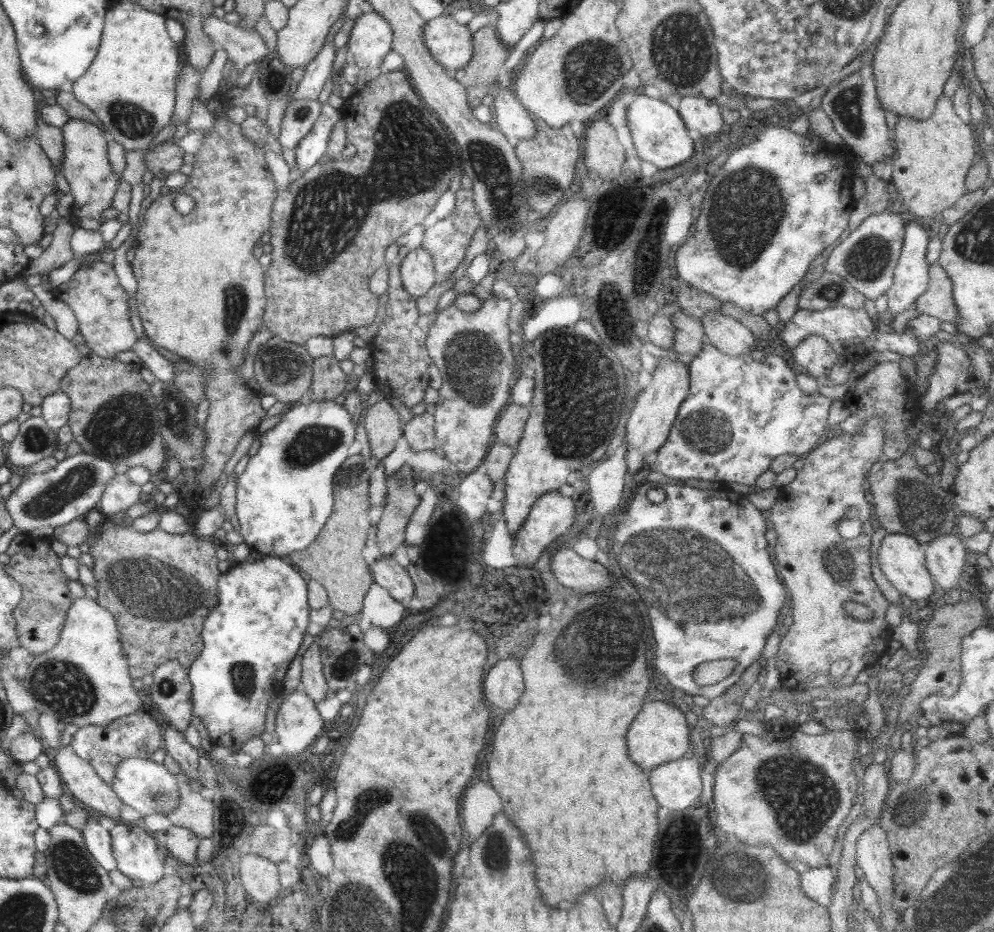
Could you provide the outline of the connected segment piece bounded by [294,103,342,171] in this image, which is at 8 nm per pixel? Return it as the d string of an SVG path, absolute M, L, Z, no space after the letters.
M326 103L321 107L320 116L303 140L300 140L296 154L296 164L298 169L306 171L314 165L319 165L319 161L325 156L330 134L334 125L341 119L342 111L334 109Z

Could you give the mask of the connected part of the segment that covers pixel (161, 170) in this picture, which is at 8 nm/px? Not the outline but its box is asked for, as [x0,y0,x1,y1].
[144,142,184,180]

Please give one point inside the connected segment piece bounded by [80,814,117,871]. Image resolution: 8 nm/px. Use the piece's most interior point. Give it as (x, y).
(97, 839)

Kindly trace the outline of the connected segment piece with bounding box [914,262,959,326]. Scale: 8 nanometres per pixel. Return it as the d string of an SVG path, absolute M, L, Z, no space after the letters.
M938 262L930 265L929 278L928 289L916 299L914 307L922 314L957 326L959 314L953 299L951 279Z

